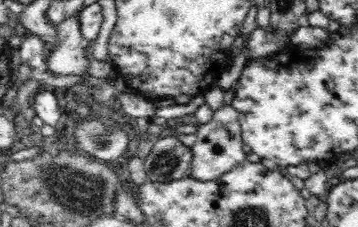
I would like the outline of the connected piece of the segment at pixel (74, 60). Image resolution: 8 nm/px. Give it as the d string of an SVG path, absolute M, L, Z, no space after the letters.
M76 16L64 20L56 27L56 40L48 48L44 70L54 76L82 76L90 72L90 59L86 57L85 45Z

